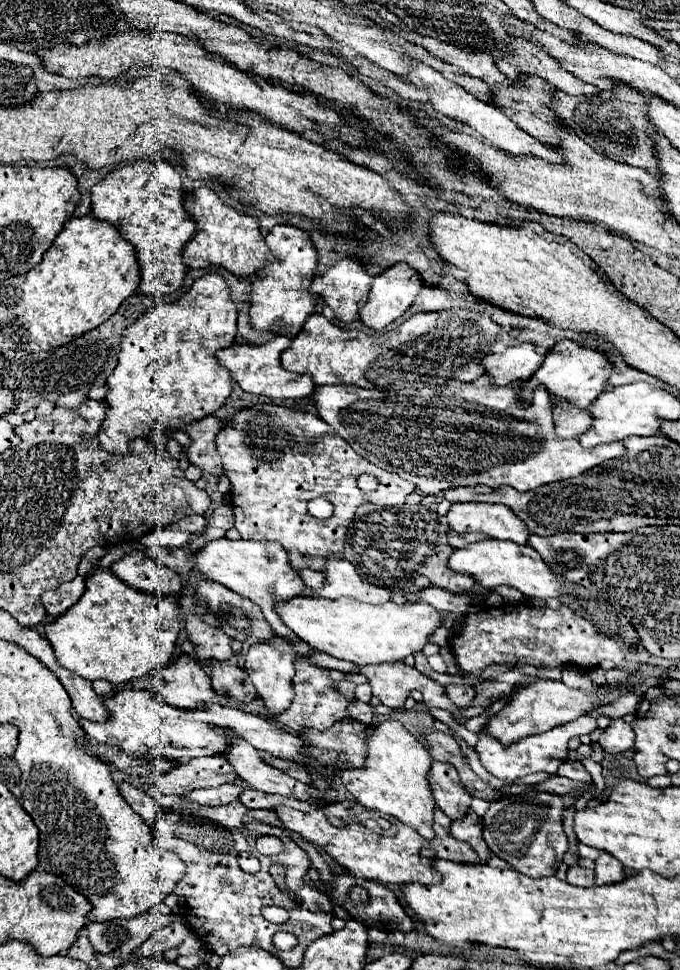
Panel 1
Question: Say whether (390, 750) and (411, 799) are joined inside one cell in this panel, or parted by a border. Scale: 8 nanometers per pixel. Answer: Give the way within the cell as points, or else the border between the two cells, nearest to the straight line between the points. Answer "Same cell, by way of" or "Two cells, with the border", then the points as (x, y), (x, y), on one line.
Same cell, by way of (408, 772)

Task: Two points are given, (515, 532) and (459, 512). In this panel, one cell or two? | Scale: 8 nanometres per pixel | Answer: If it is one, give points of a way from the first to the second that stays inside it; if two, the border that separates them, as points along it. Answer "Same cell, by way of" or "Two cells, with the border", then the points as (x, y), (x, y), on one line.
Same cell, by way of (510, 533)

